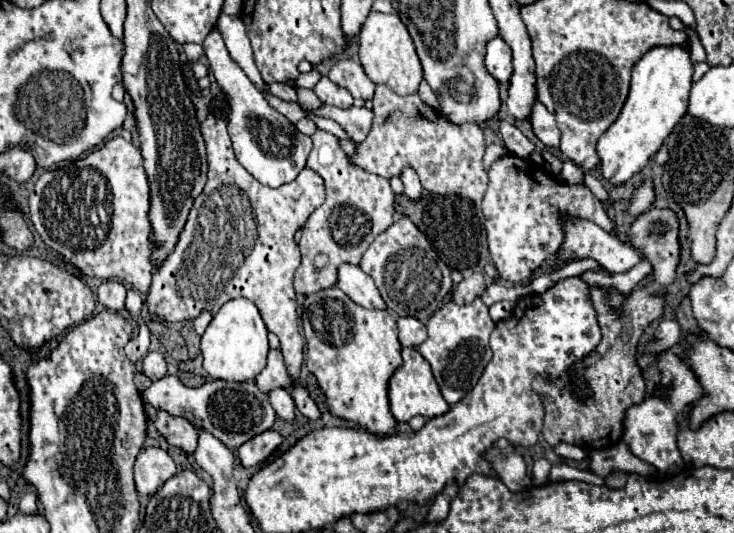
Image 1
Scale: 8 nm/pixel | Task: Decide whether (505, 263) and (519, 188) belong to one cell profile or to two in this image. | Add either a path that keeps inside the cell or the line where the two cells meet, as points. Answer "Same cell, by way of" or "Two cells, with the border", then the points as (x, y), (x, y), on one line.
Same cell, by way of (522, 205)

